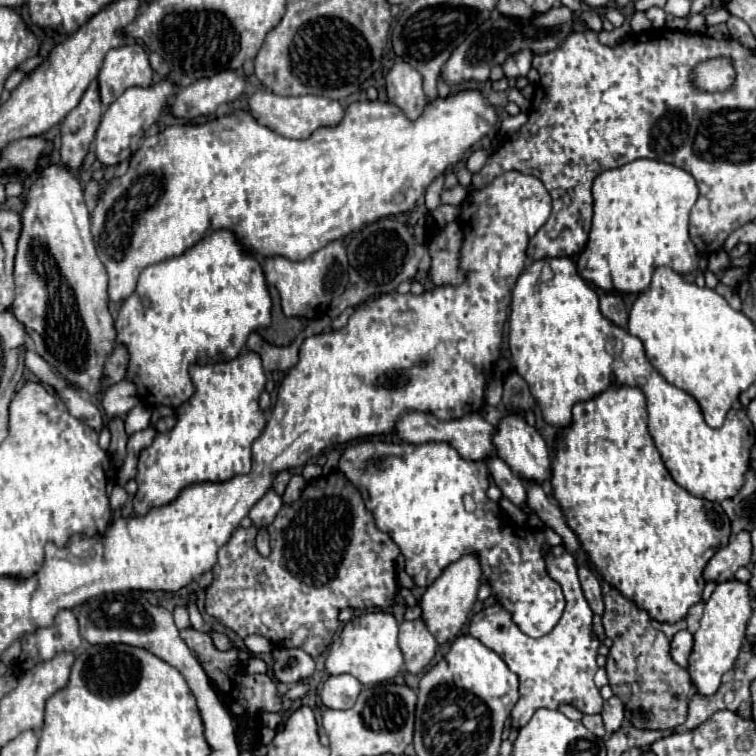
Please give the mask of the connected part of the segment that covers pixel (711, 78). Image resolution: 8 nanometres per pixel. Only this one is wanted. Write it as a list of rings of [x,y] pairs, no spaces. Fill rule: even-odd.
[[[719,56],[699,62],[699,66],[691,72],[691,84],[703,92],[729,90],[735,84],[735,68],[731,66],[731,58]]]

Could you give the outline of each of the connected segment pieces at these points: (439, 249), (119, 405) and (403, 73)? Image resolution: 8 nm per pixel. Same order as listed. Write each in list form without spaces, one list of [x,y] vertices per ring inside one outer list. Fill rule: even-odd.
[[[457,222],[437,230],[427,244],[431,254],[431,280],[435,284],[459,286],[465,280],[465,270],[459,268],[459,248],[463,244],[463,230]]]
[[[127,378],[109,386],[103,394],[103,410],[105,410],[107,418],[125,416],[137,404],[139,404],[139,398],[137,398],[135,384]]]
[[[395,62],[393,68],[385,76],[387,80],[387,98],[399,106],[411,120],[419,118],[423,106],[427,104],[423,92],[423,78],[407,62]]]

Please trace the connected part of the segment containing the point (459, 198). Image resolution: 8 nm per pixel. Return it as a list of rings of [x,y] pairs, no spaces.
[[[455,186],[451,190],[443,190],[443,194],[441,194],[443,204],[453,204],[453,206],[459,206],[465,198],[467,198],[467,190],[461,186]]]

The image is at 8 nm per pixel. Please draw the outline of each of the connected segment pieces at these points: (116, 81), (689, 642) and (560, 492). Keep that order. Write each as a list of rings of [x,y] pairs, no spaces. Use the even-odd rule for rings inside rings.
[[[135,40],[125,46],[113,48],[105,54],[99,70],[99,92],[103,106],[109,106],[131,86],[149,86],[153,82],[153,68],[149,66],[147,52]]]
[[[681,630],[681,632],[677,632],[673,636],[673,640],[671,640],[671,656],[679,666],[687,668],[691,648],[693,648],[693,636],[691,636],[689,630]]]
[[[611,386],[609,390],[601,392],[599,396],[573,406],[573,422],[571,422],[571,426],[563,428],[563,432],[559,436],[559,442],[557,442],[551,486],[553,486],[553,498],[559,502],[559,508],[565,516],[567,526],[577,534],[577,538],[581,542],[581,548],[589,556],[589,562],[597,568],[597,572],[603,576],[605,582],[609,582],[613,588],[617,588],[625,598],[635,602],[641,610],[647,610],[653,620],[673,624],[673,622],[679,622],[679,620],[687,618],[689,608],[695,606],[701,600],[701,594],[703,594],[703,584],[705,584],[703,568],[707,566],[711,556],[719,550],[719,546],[729,542],[731,524],[729,524],[729,518],[727,518],[727,514],[723,512],[723,508],[719,504],[703,500],[703,498],[695,498],[687,490],[683,490],[679,484],[675,484],[675,480],[671,478],[671,474],[663,466],[661,456],[659,456],[659,452],[657,452],[649,432],[647,432],[647,400],[645,400],[643,392],[637,386]]]

